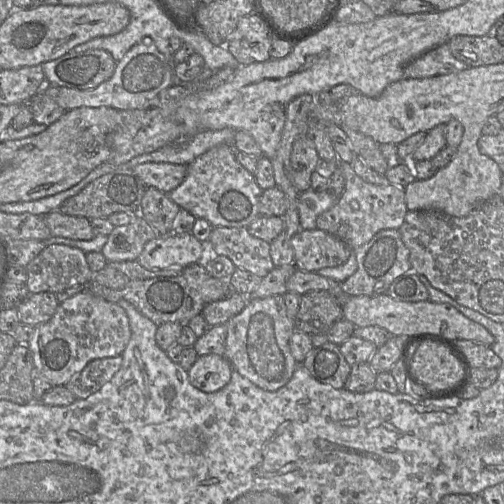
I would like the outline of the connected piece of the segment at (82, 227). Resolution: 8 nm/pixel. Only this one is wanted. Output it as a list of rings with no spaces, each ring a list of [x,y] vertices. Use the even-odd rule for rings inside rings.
[[[56,210],[45,215],[44,220],[51,236],[73,240],[91,240],[96,235],[90,220],[86,217],[70,216]]]

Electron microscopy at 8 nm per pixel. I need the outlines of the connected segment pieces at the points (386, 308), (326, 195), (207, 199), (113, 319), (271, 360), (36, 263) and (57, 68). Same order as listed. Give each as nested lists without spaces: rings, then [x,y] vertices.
[[[387,294],[376,296],[347,296],[342,305],[343,319],[352,322],[356,327],[379,326],[394,336],[405,336],[409,339],[417,335],[437,333],[452,340],[472,340],[491,346],[493,335],[481,324],[478,324],[454,307],[432,301],[405,302],[391,298]]]
[[[312,189],[300,192],[297,197],[297,211],[300,229],[313,230],[317,228],[316,219],[330,209],[336,198],[328,191],[315,192]]]
[[[219,144],[198,156],[187,166],[182,183],[168,192],[180,208],[196,218],[208,221],[213,227],[246,228],[259,215],[259,198],[262,189],[254,174],[246,170],[236,159],[232,145]]]
[[[83,289],[60,302],[48,322],[34,327],[27,347],[33,356],[35,375],[44,377],[52,386],[65,386],[89,362],[122,355],[130,337],[126,311],[117,303],[96,297]]]
[[[282,295],[249,297],[245,308],[227,323],[224,357],[233,370],[266,391],[286,385],[299,365],[292,356],[289,340],[295,332],[294,321],[287,315]]]
[[[64,244],[46,246],[25,269],[25,284],[31,293],[57,293],[84,286],[95,275],[87,263],[86,253]]]
[[[105,50],[70,51],[41,64],[47,85],[77,90],[96,88],[114,73],[116,61]]]

